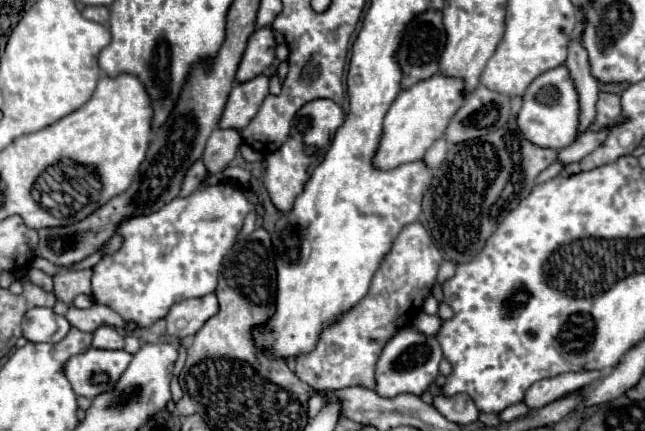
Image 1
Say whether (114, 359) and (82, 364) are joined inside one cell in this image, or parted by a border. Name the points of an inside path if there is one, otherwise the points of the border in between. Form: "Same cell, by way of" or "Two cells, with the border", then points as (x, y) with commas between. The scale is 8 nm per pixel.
Same cell, by way of (98, 356)

